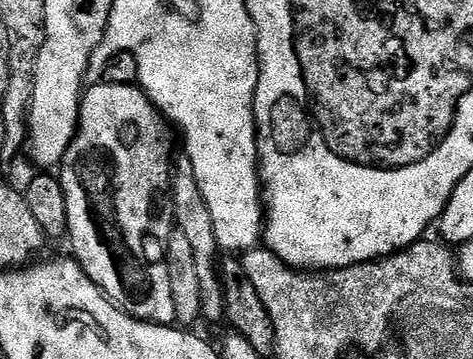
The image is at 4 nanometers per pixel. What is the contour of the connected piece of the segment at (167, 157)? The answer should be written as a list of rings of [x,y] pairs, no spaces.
[[[138,84],[92,85],[95,86],[92,89],[90,86],[79,102],[79,128],[57,173],[65,191],[69,241],[75,244],[73,257],[83,266],[87,277],[93,279],[99,290],[119,308],[142,321],[169,325],[175,321],[173,287],[169,283],[167,262],[160,257],[176,228],[172,197],[172,130]]]

